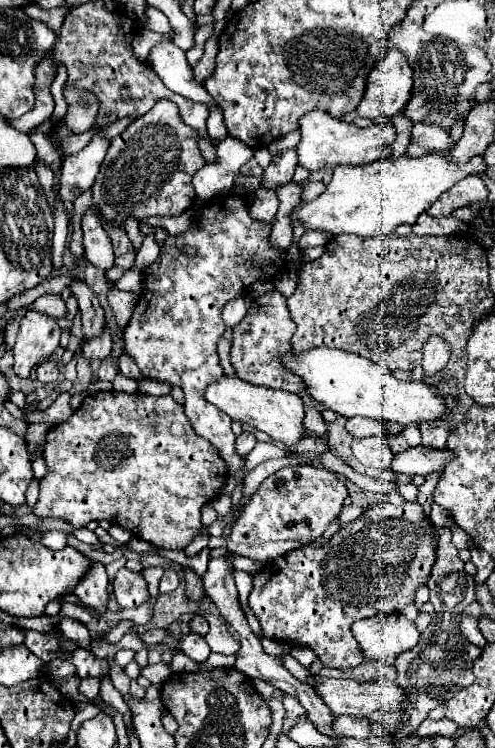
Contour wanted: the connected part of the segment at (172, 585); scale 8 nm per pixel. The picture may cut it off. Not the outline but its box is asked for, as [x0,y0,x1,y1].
[159,567,179,593]

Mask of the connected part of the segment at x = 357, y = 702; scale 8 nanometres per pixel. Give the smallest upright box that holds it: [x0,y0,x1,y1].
[315,675,405,717]

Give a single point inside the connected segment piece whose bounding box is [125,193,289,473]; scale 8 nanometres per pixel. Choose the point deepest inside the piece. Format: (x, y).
(172, 336)

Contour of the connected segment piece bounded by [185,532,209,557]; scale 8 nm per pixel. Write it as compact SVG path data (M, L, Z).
M200 532L193 539L192 543L190 543L185 549L185 554L188 557L193 557L197 553L199 553L202 549L204 549L208 544L209 536L205 532Z

